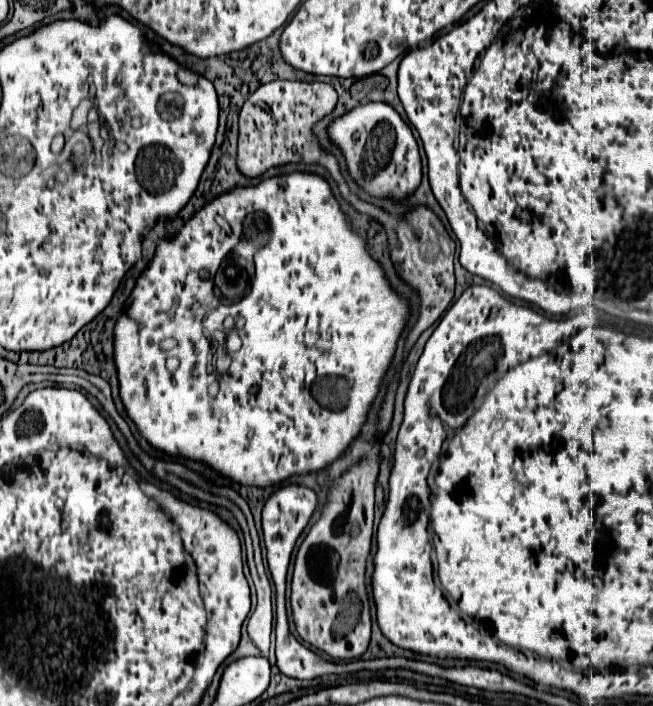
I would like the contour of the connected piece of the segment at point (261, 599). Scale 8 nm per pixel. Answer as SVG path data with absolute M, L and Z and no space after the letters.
M266 578L258 580L256 592L258 592L258 606L248 620L248 636L256 644L260 654L268 656L272 632L272 606L270 606L271 586L269 588Z

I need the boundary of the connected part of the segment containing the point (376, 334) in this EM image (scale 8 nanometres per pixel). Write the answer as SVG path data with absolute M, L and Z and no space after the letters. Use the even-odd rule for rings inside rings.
M298 170L290 172L290 174L278 174L278 176L266 178L266 180L258 182L256 186L236 186L236 188L220 194L218 198L210 200L200 210L196 210L194 216L184 224L184 228L174 234L172 240L160 240L156 244L154 256L152 256L150 264L146 266L146 270L136 280L136 286L134 286L132 294L128 296L126 304L128 306L120 312L120 318L118 318L116 328L114 328L114 366L116 366L116 372L118 372L122 404L124 404L126 412L128 412L130 420L136 424L138 432L158 452L164 452L168 456L180 456L180 458L184 456L188 460L202 462L204 466L210 466L214 472L218 472L224 478L234 480L236 484L256 486L256 488L276 486L276 484L282 484L284 480L288 480L290 476L310 474L310 472L318 472L322 468L328 468L332 462L336 462L348 450L348 446L360 436L362 426L366 424L368 410L370 410L374 398L378 396L380 384L382 384L382 380L384 380L384 376L386 376L386 372L388 372L388 368L390 368L390 364L394 360L398 340L400 340L400 336L402 336L402 332L404 332L404 328L406 328L406 324L410 320L410 302L406 298L402 298L392 288L390 280L384 274L382 264L372 258L372 254L368 250L368 244L366 244L366 238L362 238L354 230L350 218L342 212L330 184L318 174L298 172ZM218 214L228 220L230 230L232 230L230 234L226 234L216 224L214 218ZM202 268L206 268L210 272L208 280L200 278ZM202 306L220 306L218 310L214 308L212 312L206 312L206 314L212 314L212 322L222 322L226 316L232 316L236 322L240 322L240 316L242 316L242 326L240 326L240 330L242 330L242 334L240 334L242 336L242 348L232 354L232 364L228 368L228 374L232 376L232 380L230 380L228 374L220 378L220 392L218 392L214 402L208 398L206 362L208 362L210 342L208 342L208 338L204 336L202 330L203 316L206 316ZM164 338L174 338L178 342L176 348L170 350L170 352L162 352L158 348L158 342L164 340ZM168 356L178 356L178 360L180 360L180 366L174 372L176 384L172 384L170 374L168 374L168 370L164 366Z

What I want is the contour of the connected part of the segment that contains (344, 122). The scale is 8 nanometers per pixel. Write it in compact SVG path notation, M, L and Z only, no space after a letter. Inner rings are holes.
M370 102L356 106L330 126L330 136L346 156L352 178L372 196L406 198L422 180L422 164L418 142L410 126L386 102Z

